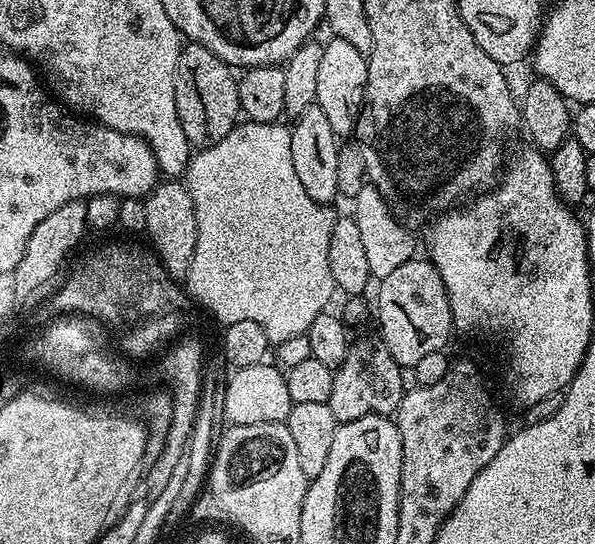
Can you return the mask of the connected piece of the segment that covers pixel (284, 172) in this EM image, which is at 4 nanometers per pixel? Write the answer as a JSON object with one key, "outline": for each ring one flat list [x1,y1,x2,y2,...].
{"outline":[[239,121,237,126,220,140,211,146,203,146,191,157,186,165,184,185,192,196,192,208,196,208,196,256,192,256,192,268,184,279,185,289,189,297,195,303,198,302,210,314,215,314,222,324,229,324,236,320,256,320,260,328,268,336,271,344,281,344,284,340,292,340,292,336,305,334,306,329,327,309,330,297,336,294,331,269,328,266,328,242,331,239,332,228,336,219,335,212,330,211,329,205,312,200,308,192,300,185,300,179,296,177,296,164,292,164,292,136,290,126,281,121,277,122,251,122]]}

